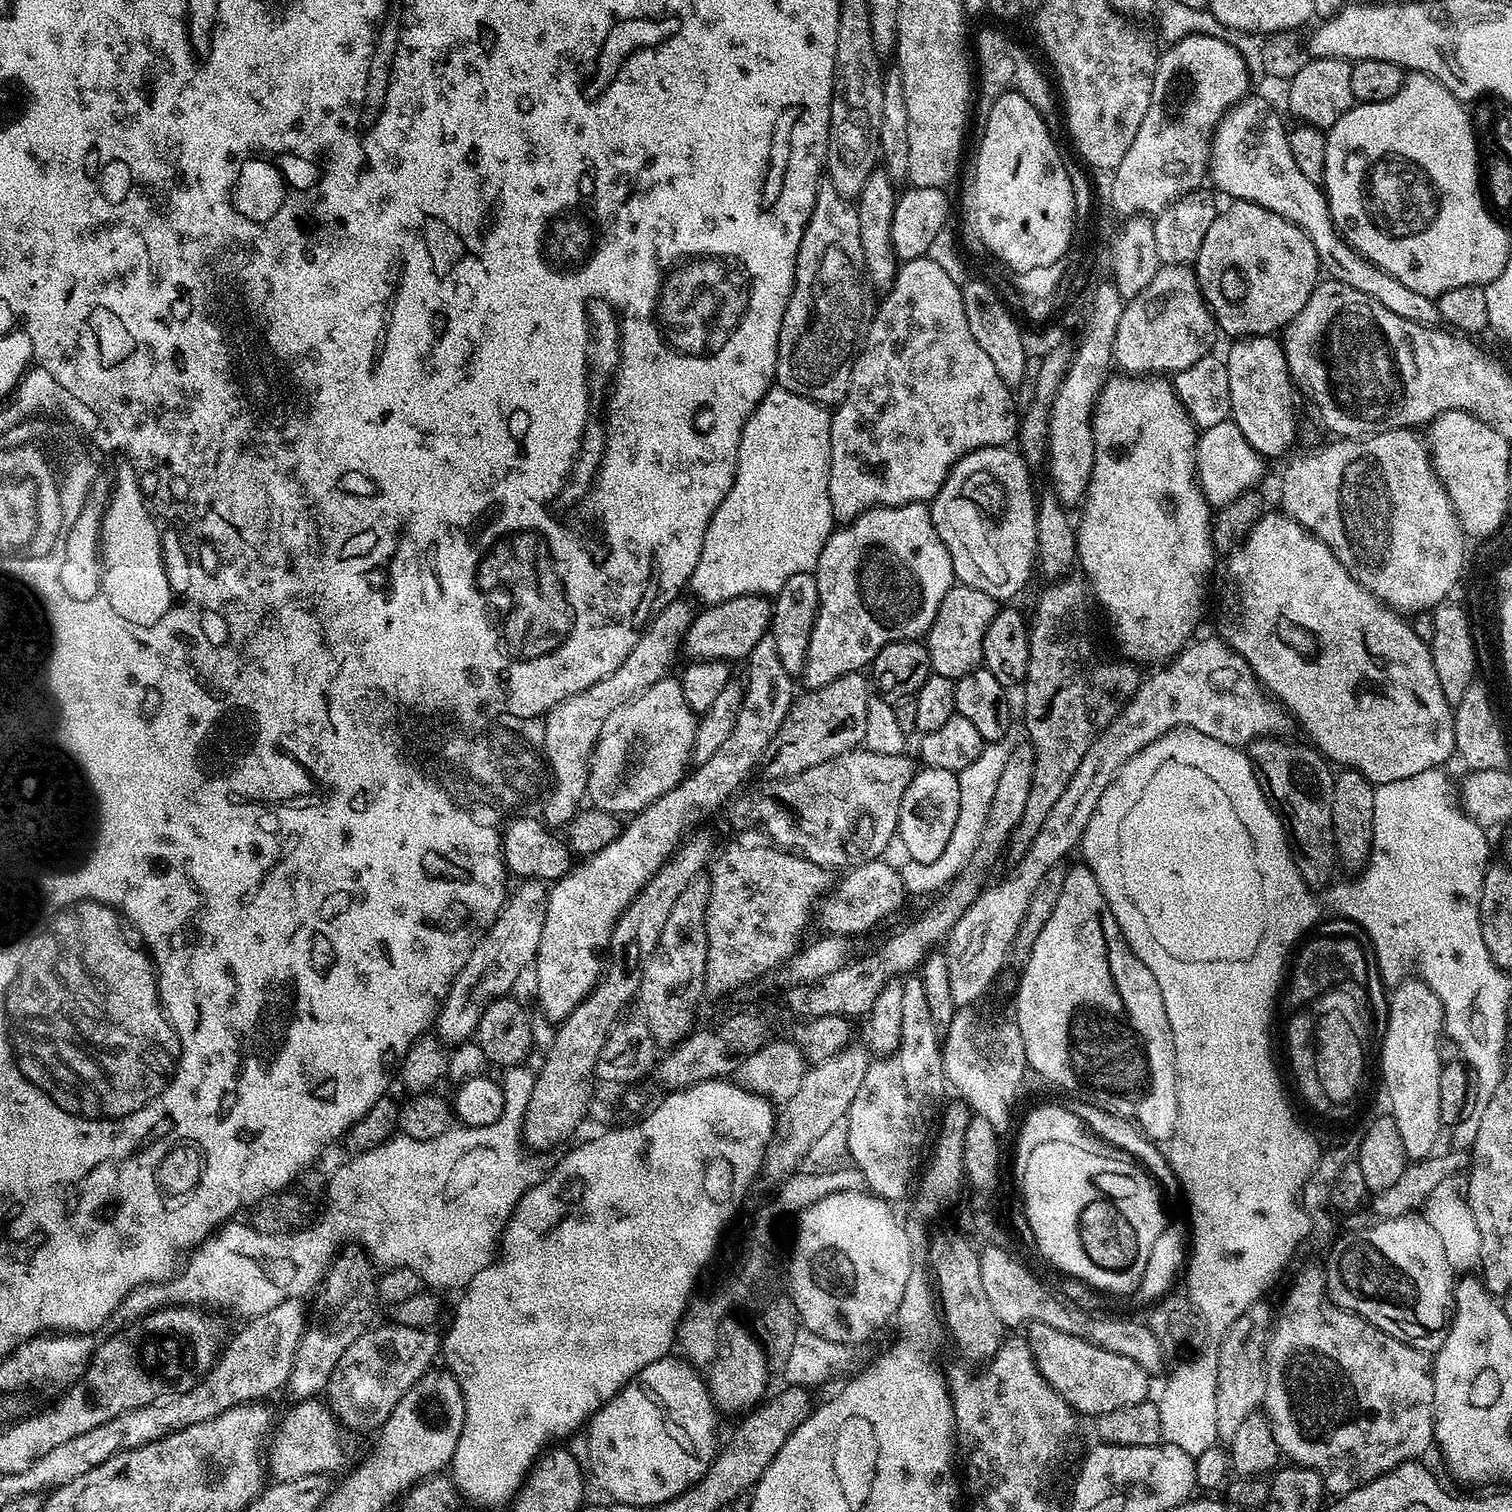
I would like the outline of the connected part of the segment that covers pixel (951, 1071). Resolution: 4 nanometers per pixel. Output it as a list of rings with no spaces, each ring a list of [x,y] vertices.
[[[974,1008],[959,1009],[951,1020],[947,1034],[942,1038],[941,1057],[945,1081],[962,1096],[965,1105],[975,1114],[990,1123],[997,1135],[1005,1135],[1010,1126],[1012,1110],[1020,1094],[1025,1074],[1028,1074],[1028,1059],[1022,1032],[1015,1019],[1004,1018],[1003,1011],[985,1011]]]

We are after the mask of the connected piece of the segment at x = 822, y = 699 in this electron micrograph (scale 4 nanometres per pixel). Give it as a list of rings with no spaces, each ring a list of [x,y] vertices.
[[[863,673],[842,675],[824,687],[813,688],[803,694],[805,696],[801,700],[799,697],[793,703],[782,726],[772,737],[774,751],[767,757],[768,776],[772,780],[791,781],[811,767],[833,760],[864,743],[870,682]]]

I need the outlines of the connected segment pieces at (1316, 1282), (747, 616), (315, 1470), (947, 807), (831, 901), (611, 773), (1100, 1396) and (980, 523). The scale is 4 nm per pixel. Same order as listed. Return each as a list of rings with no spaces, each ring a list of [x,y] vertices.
[[[1308,1268],[1292,1284],[1284,1305],[1278,1308],[1270,1333],[1270,1347],[1266,1352],[1267,1376],[1264,1379],[1265,1396],[1262,1403],[1263,1411],[1266,1413],[1272,1433],[1276,1439],[1276,1445],[1280,1447],[1281,1453],[1288,1456],[1293,1465],[1301,1468],[1313,1468],[1320,1475],[1325,1489],[1332,1494],[1343,1494],[1352,1492],[1361,1484],[1368,1484],[1374,1478],[1386,1474],[1398,1464],[1407,1464],[1420,1458],[1420,1455],[1434,1444],[1434,1421],[1432,1419],[1432,1407],[1434,1406],[1434,1375],[1433,1365],[1425,1353],[1417,1348],[1411,1348],[1409,1344],[1398,1342],[1390,1334],[1378,1330],[1370,1322],[1366,1322],[1361,1316],[1355,1316],[1344,1308],[1339,1308],[1332,1303],[1327,1291],[1326,1280],[1316,1268]]]
[[[739,596],[724,603],[707,605],[693,617],[691,626],[682,634],[681,651],[694,662],[745,659],[757,642],[767,635],[771,625],[771,609],[771,603],[759,596]]]
[[[301,1399],[299,1402],[293,1403],[293,1408],[284,1416],[284,1421],[279,1421],[278,1427],[275,1429],[274,1437],[271,1439],[271,1447],[278,1450],[274,1456],[274,1472],[277,1481],[297,1480],[303,1476],[319,1476],[321,1474],[333,1474],[344,1464],[344,1444],[340,1441],[341,1425],[332,1414],[332,1409],[327,1403],[321,1402],[319,1399]]]
[[[921,767],[908,784],[901,800],[898,840],[904,843],[908,856],[920,866],[931,866],[934,858],[942,858],[950,834],[958,820],[960,805],[960,777],[957,773],[941,768]]]
[[[879,858],[866,861],[845,871],[844,880],[835,881],[823,901],[825,933],[847,937],[850,932],[868,932],[875,924],[882,923],[891,912],[899,910],[900,903],[906,899],[904,881],[899,871],[895,867],[892,869],[885,860]]]
[[[665,678],[654,685],[650,685],[645,692],[638,696],[634,696],[631,701],[624,704],[621,708],[614,710],[608,718],[605,719],[605,724],[602,726],[601,733],[598,734],[596,745],[593,747],[591,761],[588,766],[588,787],[586,800],[595,811],[598,812],[615,812],[617,814],[635,814],[641,812],[642,809],[648,805],[653,804],[662,794],[666,794],[672,788],[676,787],[686,776],[686,769],[684,770],[684,763],[689,763],[692,747],[694,746],[694,738],[696,737],[696,725],[698,723],[697,717],[692,711],[692,707],[686,702],[683,694],[683,686],[679,679]]]
[[[1030,1324],[1027,1325],[1026,1332],[1028,1332],[1026,1333],[1028,1349],[1032,1351],[1032,1360],[1038,1366],[1042,1378],[1046,1378],[1049,1386],[1072,1407],[1073,1412],[1081,1417],[1095,1418],[1102,1414],[1110,1414],[1110,1410],[1118,1410],[1122,1406],[1132,1406],[1149,1399],[1150,1376],[1142,1370],[1142,1366],[1138,1366],[1138,1362],[1130,1362],[1130,1358],[1114,1354],[1110,1350],[1100,1348],[1091,1340],[1083,1340],[1054,1326]]]
[[[1011,447],[1003,448],[979,448],[973,452],[968,452],[960,460],[956,461],[955,466],[948,471],[946,482],[938,490],[938,494],[932,497],[930,501],[930,511],[932,513],[932,525],[938,534],[938,538],[946,546],[946,550],[952,559],[952,574],[959,583],[970,586],[974,590],[980,590],[982,594],[990,594],[997,602],[1008,602],[1011,596],[1016,596],[1023,590],[1028,582],[1032,572],[1034,574],[1034,565],[1036,564],[1036,505],[1037,497],[1032,497],[1032,484],[1028,481],[1029,465],[1024,463],[1023,456],[1019,451]]]

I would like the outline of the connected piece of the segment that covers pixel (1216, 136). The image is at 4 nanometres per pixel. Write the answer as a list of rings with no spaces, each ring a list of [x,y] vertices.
[[[1255,94],[1249,95],[1239,104],[1229,108],[1221,117],[1220,123],[1216,125],[1210,145],[1210,180],[1213,180],[1226,195],[1232,196],[1228,198],[1233,201],[1248,200],[1251,204],[1257,204],[1286,218],[1291,224],[1297,224],[1310,238],[1310,242],[1314,242],[1314,250],[1320,259],[1321,269],[1331,279],[1346,282],[1346,286],[1354,286],[1354,290],[1376,299],[1382,306],[1386,306],[1401,318],[1431,326],[1441,323],[1433,297],[1423,296],[1418,294],[1418,290],[1410,290],[1408,286],[1402,286],[1402,282],[1398,282],[1390,273],[1383,272],[1377,264],[1368,263],[1348,247],[1343,236],[1336,231],[1336,226],[1332,223],[1328,200],[1324,197],[1321,185],[1310,182],[1310,178],[1306,178],[1306,174],[1298,170],[1298,162],[1294,162],[1294,154],[1290,154],[1286,124],[1280,121],[1279,114],[1266,101],[1259,100]]]

